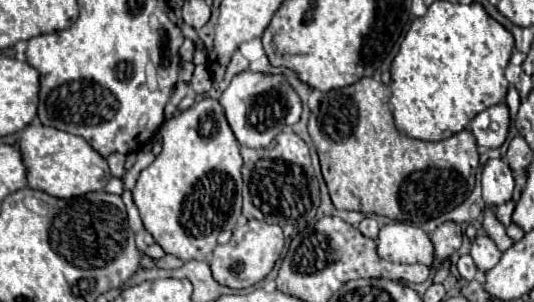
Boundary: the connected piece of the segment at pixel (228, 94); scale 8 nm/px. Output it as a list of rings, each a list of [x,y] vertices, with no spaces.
[[[259,71],[237,73],[229,83],[229,87],[223,91],[219,101],[225,109],[227,121],[237,141],[243,147],[251,147],[251,149],[267,147],[285,127],[291,127],[299,121],[301,109],[303,109],[299,95],[291,87],[291,83],[287,83],[285,75],[271,75],[271,73],[259,73]]]

